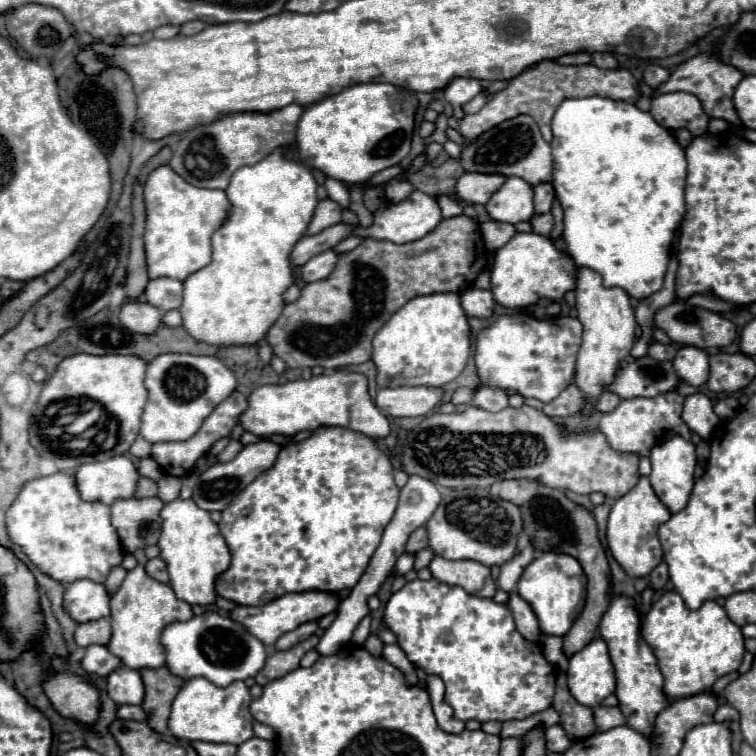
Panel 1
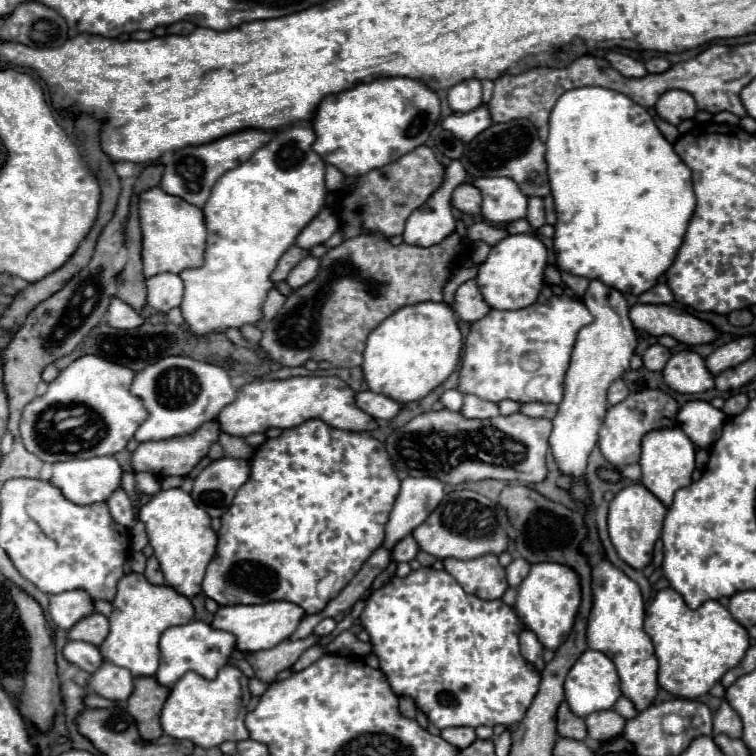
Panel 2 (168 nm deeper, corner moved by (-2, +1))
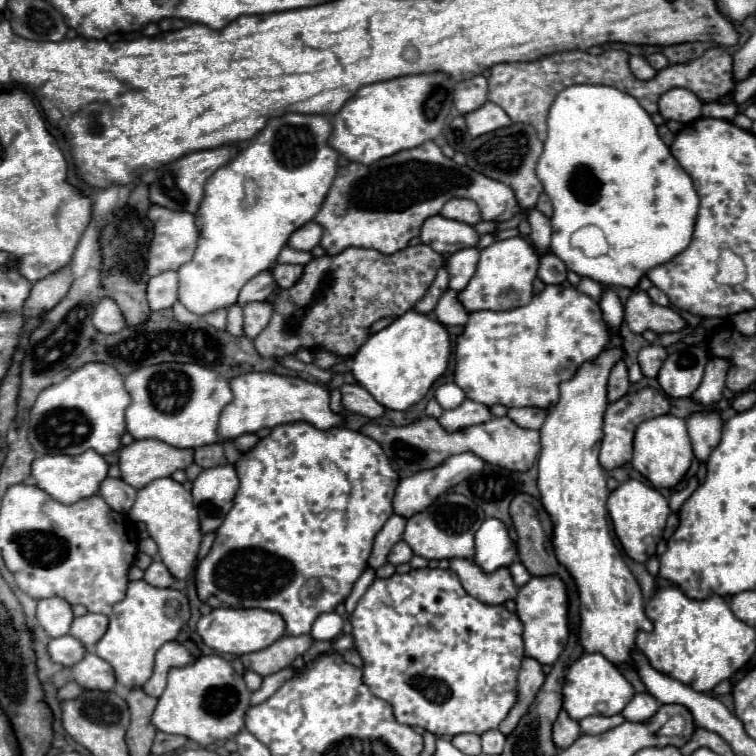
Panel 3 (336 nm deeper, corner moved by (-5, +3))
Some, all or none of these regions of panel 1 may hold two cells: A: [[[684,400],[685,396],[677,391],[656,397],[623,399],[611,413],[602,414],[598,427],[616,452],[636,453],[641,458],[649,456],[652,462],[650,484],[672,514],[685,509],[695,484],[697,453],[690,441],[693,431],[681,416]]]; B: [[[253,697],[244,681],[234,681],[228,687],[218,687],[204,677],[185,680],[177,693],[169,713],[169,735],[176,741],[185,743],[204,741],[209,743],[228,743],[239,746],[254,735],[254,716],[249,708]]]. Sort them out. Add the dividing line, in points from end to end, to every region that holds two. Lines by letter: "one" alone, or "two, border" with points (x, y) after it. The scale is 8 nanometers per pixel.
A: two, border (689, 440), (678, 435), (668, 437), (663, 441), (659, 441), (650, 450), (649, 455)
B: one

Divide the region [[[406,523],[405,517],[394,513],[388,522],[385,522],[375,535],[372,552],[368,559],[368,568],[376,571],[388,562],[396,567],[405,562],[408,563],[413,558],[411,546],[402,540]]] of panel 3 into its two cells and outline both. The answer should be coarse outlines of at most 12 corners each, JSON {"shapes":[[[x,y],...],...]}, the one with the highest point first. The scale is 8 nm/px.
{"shapes":[[[394,513],[375,535],[368,568],[388,563],[403,538],[405,517]],[[400,540],[395,543],[388,562],[393,566],[409,562],[414,553]]]}

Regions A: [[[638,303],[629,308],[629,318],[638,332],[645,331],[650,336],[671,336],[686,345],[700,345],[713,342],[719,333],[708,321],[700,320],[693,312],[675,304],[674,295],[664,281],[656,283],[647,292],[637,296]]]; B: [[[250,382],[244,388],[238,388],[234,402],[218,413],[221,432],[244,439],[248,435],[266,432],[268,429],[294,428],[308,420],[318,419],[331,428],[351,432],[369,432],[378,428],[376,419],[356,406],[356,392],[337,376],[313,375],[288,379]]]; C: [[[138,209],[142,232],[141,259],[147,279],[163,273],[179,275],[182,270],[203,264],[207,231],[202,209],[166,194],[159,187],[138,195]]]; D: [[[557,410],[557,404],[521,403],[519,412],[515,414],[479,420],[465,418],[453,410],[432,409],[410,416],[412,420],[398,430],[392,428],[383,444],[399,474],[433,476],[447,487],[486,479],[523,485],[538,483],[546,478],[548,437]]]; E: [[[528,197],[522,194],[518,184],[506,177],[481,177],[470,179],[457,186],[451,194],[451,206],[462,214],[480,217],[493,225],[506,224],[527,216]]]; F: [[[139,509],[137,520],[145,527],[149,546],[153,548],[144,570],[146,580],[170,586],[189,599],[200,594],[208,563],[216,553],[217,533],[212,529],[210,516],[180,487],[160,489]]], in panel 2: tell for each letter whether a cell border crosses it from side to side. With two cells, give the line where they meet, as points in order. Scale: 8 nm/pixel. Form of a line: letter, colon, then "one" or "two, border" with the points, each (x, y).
A: two, border (638, 303), (656, 304), (674, 304)
B: one
C: one
D: two, border (519, 411), (530, 417), (545, 417), (551, 421)
E: two, border (470, 180), (481, 194), (481, 215)
F: two, border (153, 555), (163, 573), (165, 584)

